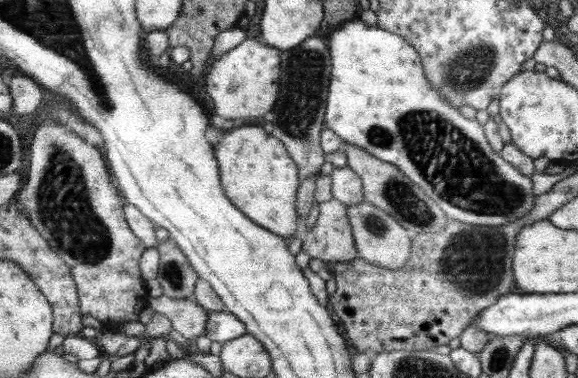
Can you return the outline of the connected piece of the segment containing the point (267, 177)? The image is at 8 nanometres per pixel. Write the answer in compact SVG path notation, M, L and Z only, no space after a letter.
M261 126L239 127L225 133L221 145L215 147L219 161L221 185L227 199L251 221L291 241L301 235L296 195L300 186L298 167L283 142L265 132Z

